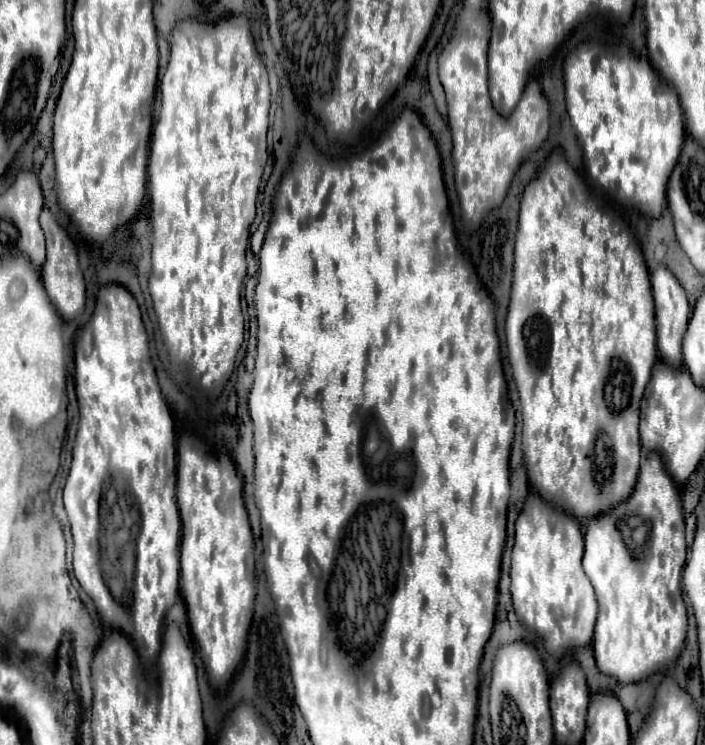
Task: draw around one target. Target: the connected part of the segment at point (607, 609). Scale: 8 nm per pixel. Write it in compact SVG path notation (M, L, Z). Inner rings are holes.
M653 451L641 465L631 497L585 527L583 569L599 603L593 653L601 673L615 675L619 683L635 683L679 657L687 635L687 611L679 587L685 555L681 497L661 455ZM623 519L627 519L627 541L619 529Z

